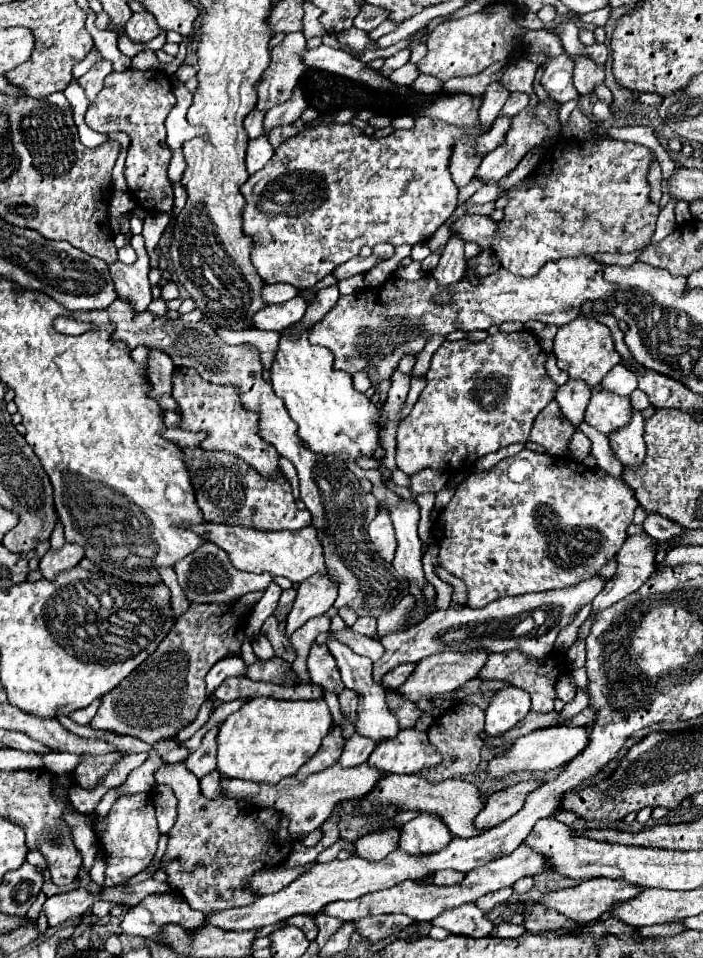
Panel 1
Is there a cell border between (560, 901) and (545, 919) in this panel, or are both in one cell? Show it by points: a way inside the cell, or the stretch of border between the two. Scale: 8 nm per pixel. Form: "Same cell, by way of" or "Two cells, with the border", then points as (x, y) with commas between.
Two cells, with the border (537, 902), (544, 908), (554, 909), (556, 912), (568, 916), (568, 918), (581, 925)

